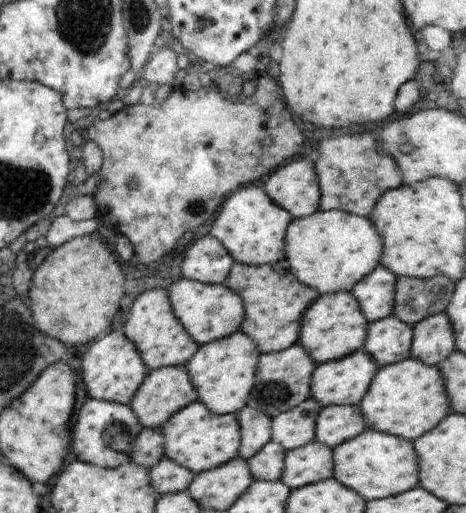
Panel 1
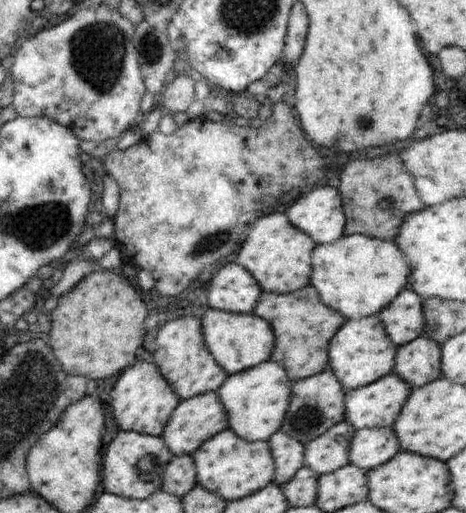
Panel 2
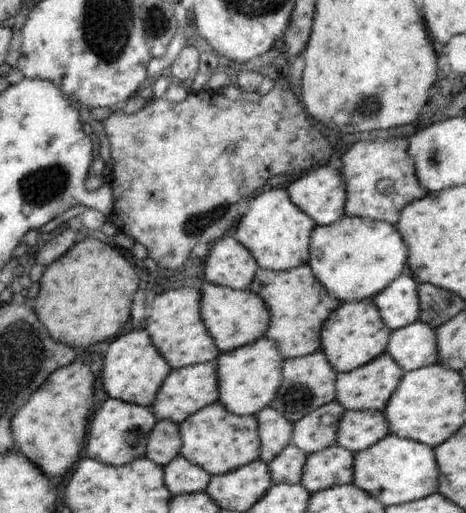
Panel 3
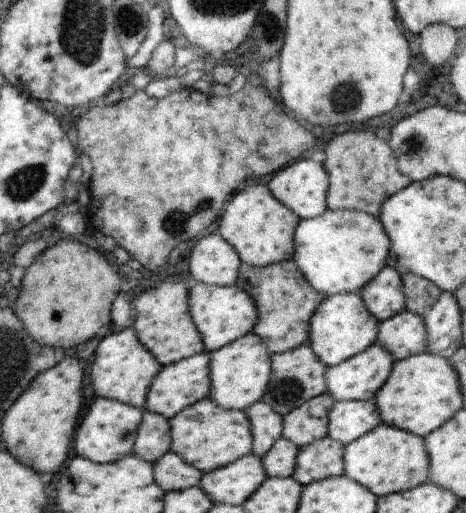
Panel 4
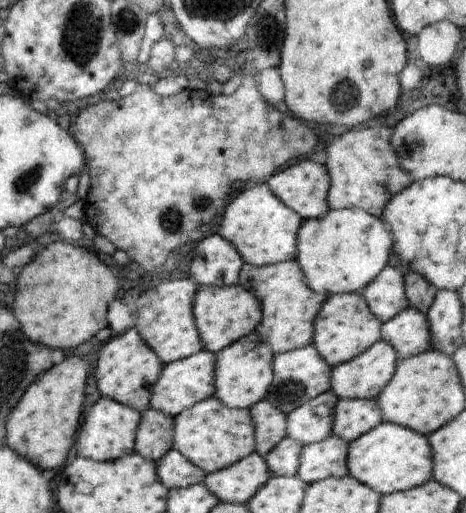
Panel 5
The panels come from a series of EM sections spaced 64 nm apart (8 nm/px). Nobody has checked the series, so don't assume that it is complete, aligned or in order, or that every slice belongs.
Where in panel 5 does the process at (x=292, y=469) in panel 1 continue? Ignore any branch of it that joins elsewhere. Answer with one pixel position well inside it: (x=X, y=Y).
(x=331, y=458)

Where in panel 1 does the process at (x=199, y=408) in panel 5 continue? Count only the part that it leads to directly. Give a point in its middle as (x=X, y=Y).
(x=196, y=438)

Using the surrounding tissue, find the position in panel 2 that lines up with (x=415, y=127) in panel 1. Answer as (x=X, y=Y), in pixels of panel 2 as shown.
(x=434, y=149)

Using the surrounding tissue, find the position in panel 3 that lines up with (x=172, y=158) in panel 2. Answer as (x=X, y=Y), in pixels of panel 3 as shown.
(x=174, y=129)

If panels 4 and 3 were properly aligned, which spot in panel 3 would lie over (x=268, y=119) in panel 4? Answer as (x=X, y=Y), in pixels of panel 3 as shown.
(x=290, y=124)

